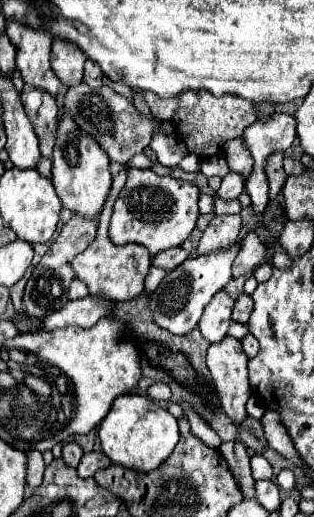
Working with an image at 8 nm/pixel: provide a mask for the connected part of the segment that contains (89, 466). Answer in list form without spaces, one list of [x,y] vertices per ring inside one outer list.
[[[89,452],[89,454],[83,454],[81,464],[77,466],[77,474],[79,478],[91,478],[97,470],[107,466],[111,466],[111,460],[103,452]]]

